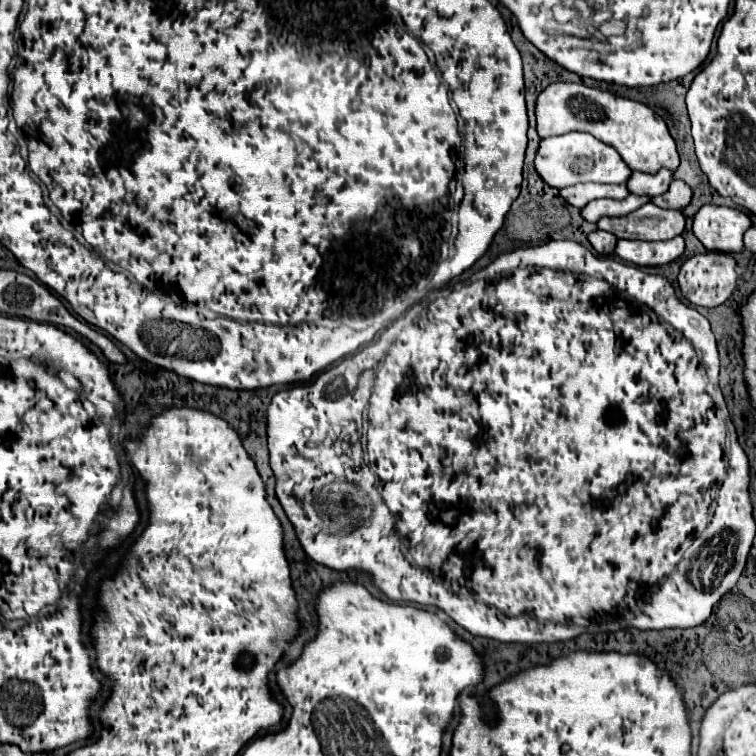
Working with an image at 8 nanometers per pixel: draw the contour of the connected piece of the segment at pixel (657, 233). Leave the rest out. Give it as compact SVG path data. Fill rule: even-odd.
M652 202L622 216L622 218L600 218L598 228L612 232L616 238L628 240L670 240L684 232L682 210L656 208Z

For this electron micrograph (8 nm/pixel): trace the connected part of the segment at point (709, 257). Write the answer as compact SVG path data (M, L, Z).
M706 252L706 254L692 256L690 260L686 260L682 264L680 274L678 274L678 284L680 284L684 298L688 302L692 302L696 306L704 306L704 308L724 304L730 298L730 294L734 292L736 280L738 280L736 262L730 254L724 254L724 252Z

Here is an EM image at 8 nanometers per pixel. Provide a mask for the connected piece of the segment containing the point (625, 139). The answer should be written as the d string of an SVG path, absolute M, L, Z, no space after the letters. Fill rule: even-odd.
M556 82L540 92L536 104L536 122L540 138L560 136L566 132L588 132L598 140L614 146L622 160L638 172L658 172L660 168L676 170L680 164L680 156L676 150L676 142L668 132L666 122L652 112L648 106L620 98L612 92L588 88L584 84L566 84Z

